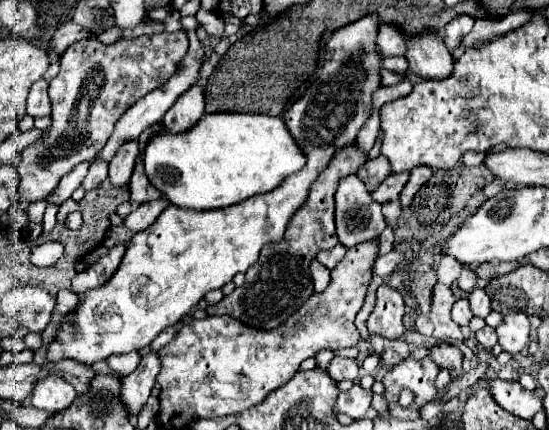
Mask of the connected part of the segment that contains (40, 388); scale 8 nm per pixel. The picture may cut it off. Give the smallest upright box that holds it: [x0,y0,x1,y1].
[30,376,76,414]

